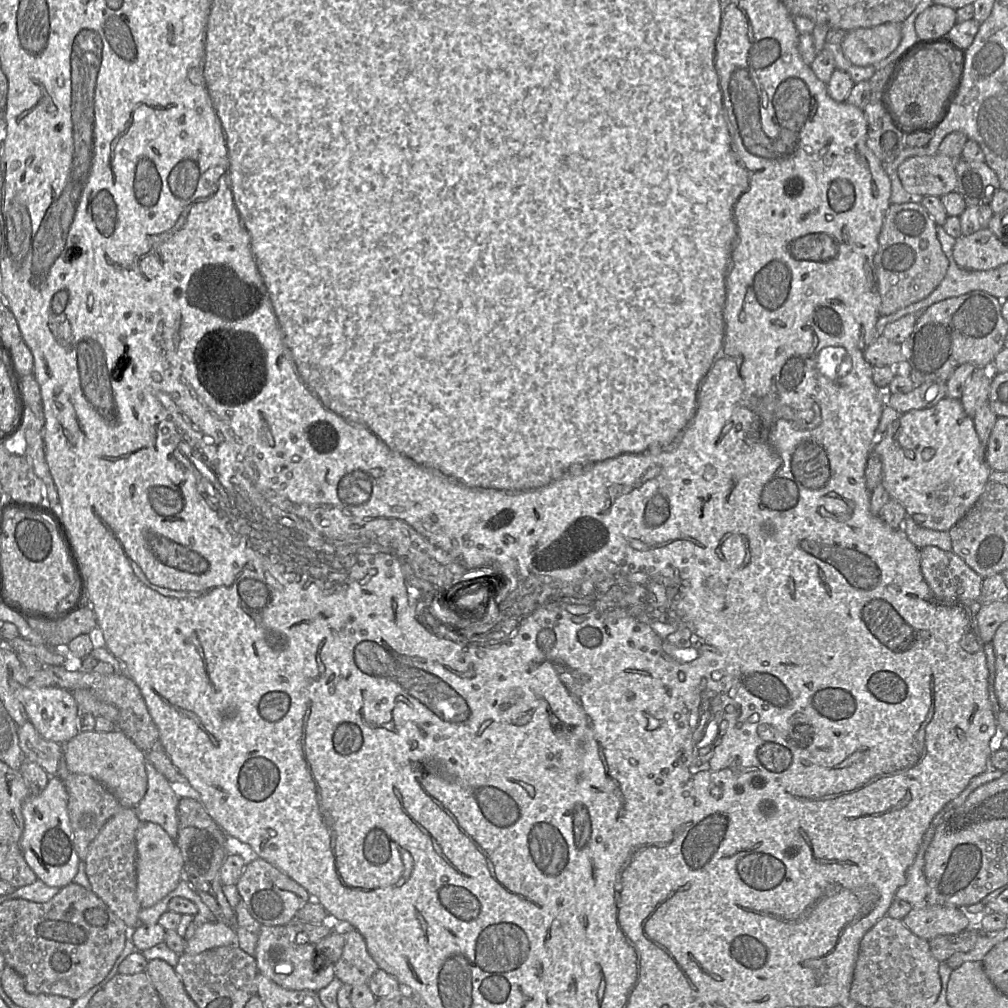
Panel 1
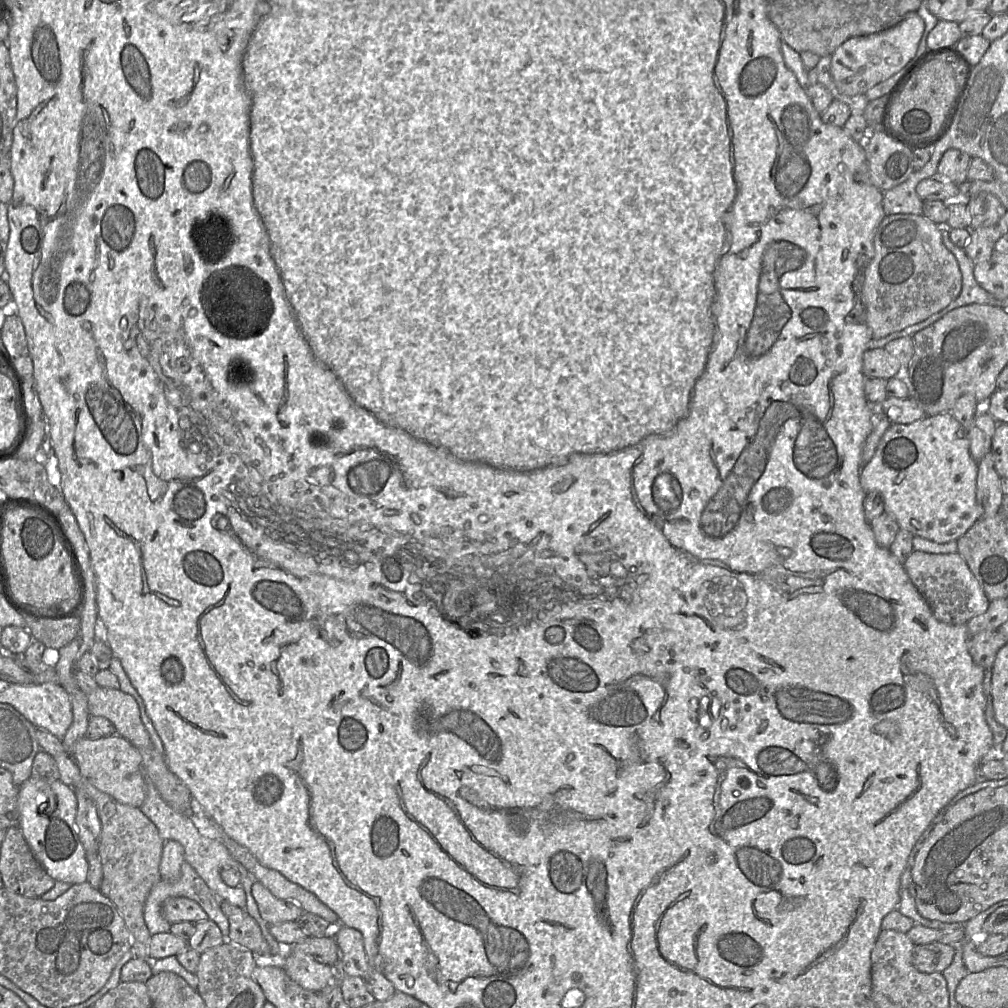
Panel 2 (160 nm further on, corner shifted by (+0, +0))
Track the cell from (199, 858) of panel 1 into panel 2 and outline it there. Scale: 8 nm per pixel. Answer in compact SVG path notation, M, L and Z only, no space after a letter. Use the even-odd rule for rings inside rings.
M221 900L220 907L229 921L229 941L250 950L257 958L270 958L270 946L257 922L244 909L227 901Z

